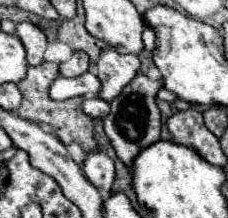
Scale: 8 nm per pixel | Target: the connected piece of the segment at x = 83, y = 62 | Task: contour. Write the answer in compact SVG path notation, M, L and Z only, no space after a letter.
M73 52L73 56L59 64L59 74L61 76L77 76L89 70L89 56L85 52Z

